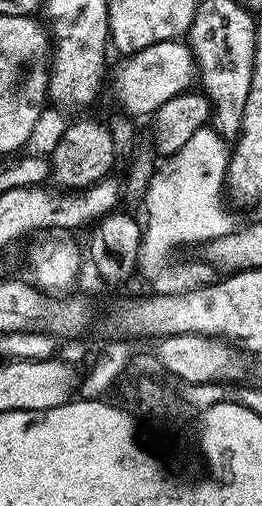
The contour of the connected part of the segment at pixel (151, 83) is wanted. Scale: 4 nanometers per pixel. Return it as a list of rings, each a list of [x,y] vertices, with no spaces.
[[[170,39],[169,41],[161,41],[157,45],[149,45],[133,55],[126,56],[122,62],[123,64],[119,67],[119,99],[123,102],[124,108],[122,107],[122,110],[135,117],[147,114],[150,116],[171,98],[186,92],[192,86],[190,83],[196,82],[197,79],[195,56],[191,54],[190,46],[179,39]]]

